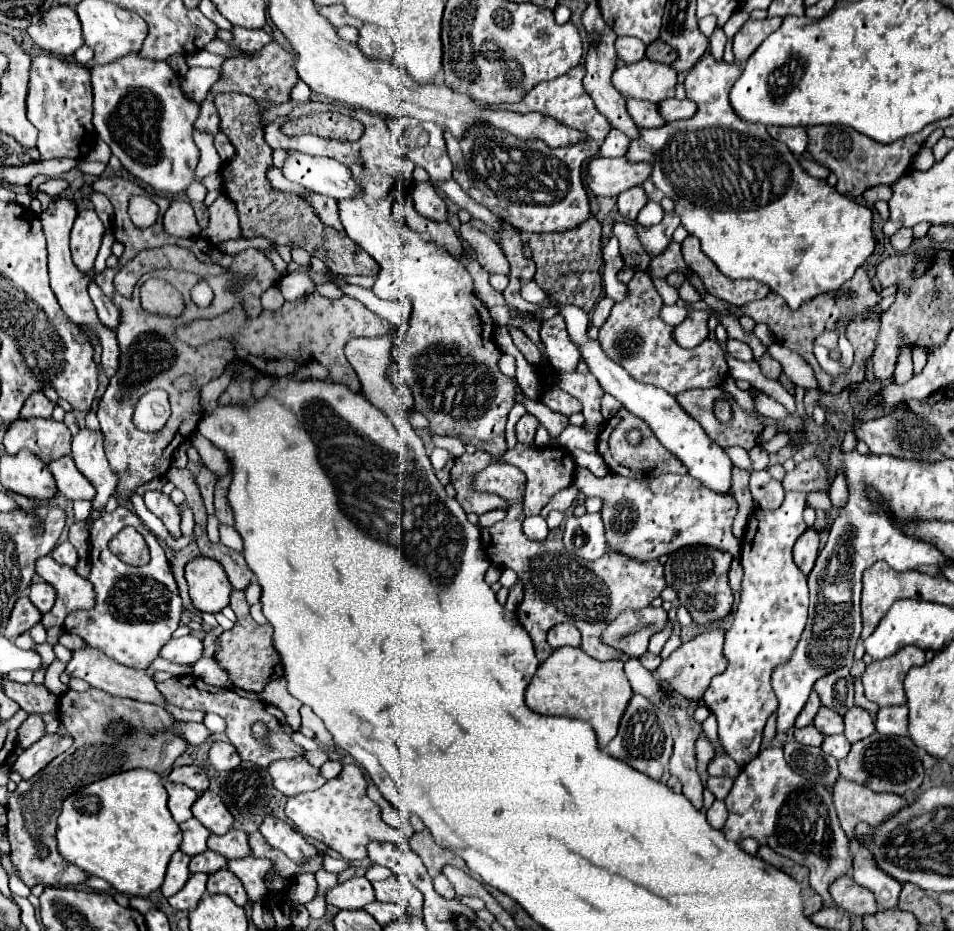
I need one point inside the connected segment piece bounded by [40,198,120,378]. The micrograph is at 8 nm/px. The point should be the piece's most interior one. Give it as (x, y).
(69, 285)

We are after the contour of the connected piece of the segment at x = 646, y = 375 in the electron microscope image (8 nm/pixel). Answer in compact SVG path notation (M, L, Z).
M636 272L628 282L628 296L614 304L608 320L600 328L598 342L606 356L620 364L634 380L644 384L654 384L664 388L672 396L692 390L692 388L712 388L720 386L728 376L728 364L724 360L724 350L716 340L704 340L696 348L680 348L672 340L672 326L658 318L662 298L654 288L652 278L646 272Z

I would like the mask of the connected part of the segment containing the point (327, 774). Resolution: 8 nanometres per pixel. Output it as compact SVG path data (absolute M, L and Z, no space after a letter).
M328 760L326 764L320 766L320 772L322 772L322 776L324 776L326 780L336 778L336 776L340 774L340 770L342 770L342 764L340 764L338 760Z

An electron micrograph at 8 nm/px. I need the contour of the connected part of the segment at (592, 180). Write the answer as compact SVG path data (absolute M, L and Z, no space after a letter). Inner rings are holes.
M596 156L588 164L588 188L596 196L618 196L620 192L640 186L652 174L648 162L626 162L624 158Z

